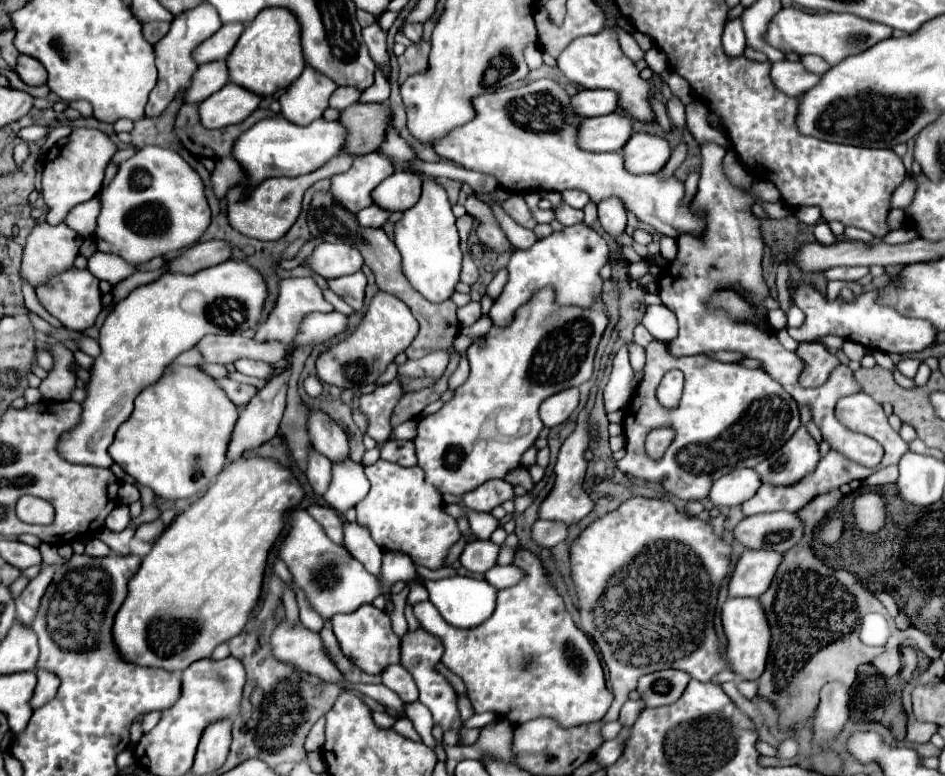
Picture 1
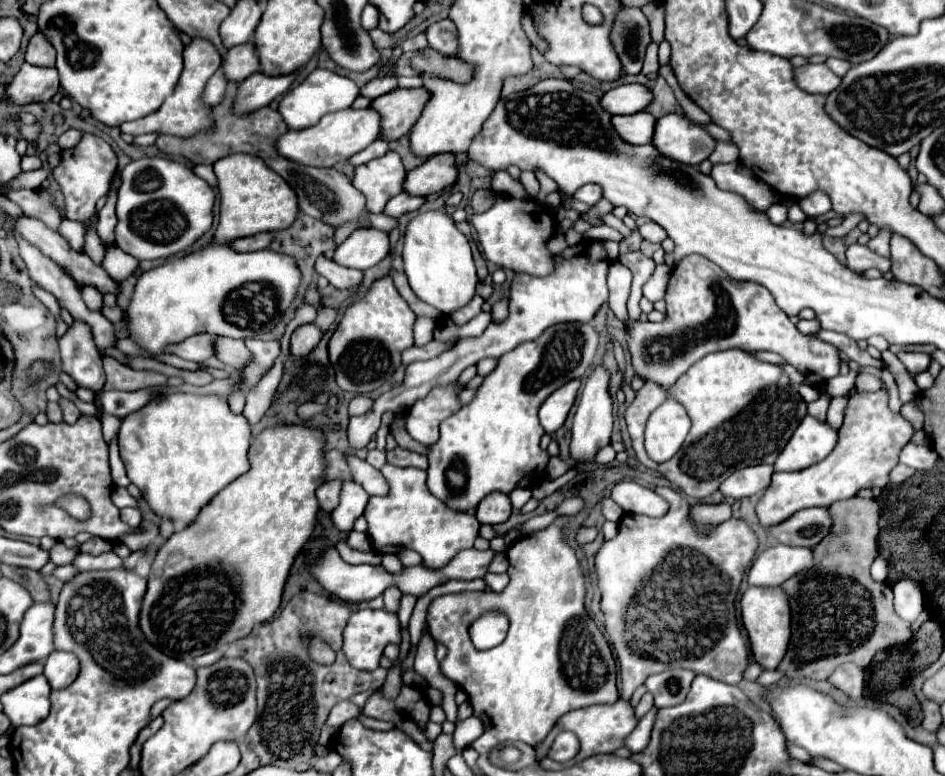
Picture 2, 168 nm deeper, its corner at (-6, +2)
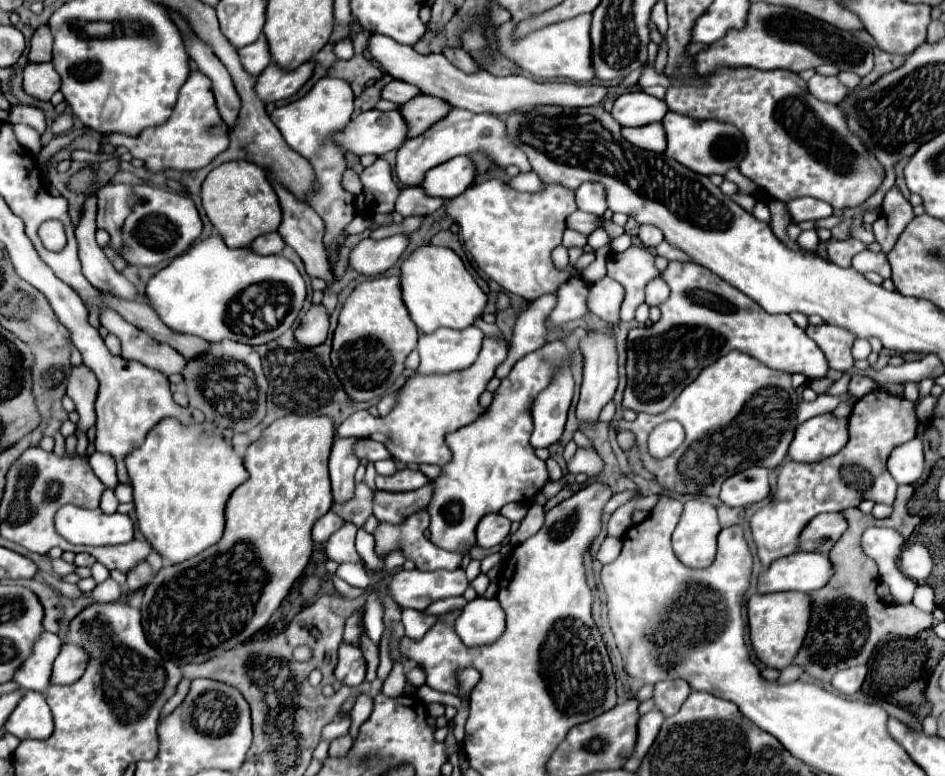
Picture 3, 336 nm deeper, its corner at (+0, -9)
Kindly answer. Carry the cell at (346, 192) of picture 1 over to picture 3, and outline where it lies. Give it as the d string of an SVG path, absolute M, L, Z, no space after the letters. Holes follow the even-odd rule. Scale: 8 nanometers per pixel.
M378 158L370 168L360 174L364 206L370 214L390 214L394 212L394 202L400 194L398 186L392 180L390 164L384 158Z

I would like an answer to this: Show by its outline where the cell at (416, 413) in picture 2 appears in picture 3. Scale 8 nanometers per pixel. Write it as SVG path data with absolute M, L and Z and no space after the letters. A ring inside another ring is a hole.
M484 336L478 360L470 368L448 374L412 376L400 390L398 404L388 416L376 418L370 416L368 412L356 412L338 426L336 434L372 438L382 442L388 448L388 452L394 458L402 460L404 464L426 462L426 464L444 466L444 462L450 460L450 450L444 442L444 436L474 422L484 412L484 408L478 404L478 396L484 392L488 380L494 376L496 366L506 360L506 352L508 352L508 342L504 338Z

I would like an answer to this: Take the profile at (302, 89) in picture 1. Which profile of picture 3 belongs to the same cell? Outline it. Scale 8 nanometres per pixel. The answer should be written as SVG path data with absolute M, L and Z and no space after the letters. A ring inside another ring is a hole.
M326 76L320 78L306 96L288 102L280 108L274 108L270 114L272 122L278 126L290 148L296 148L296 152L308 156L308 160L312 160L312 166L316 168L316 180L320 180L320 196L312 200L312 208L320 214L320 218L326 224L326 234L324 234L326 246L330 246L332 242L340 246L346 238L344 228L354 218L354 196L348 196L348 192L340 188L340 176L346 170L344 152L336 148L332 142L324 142L332 132L348 124L352 112L354 112L354 94L348 82Z

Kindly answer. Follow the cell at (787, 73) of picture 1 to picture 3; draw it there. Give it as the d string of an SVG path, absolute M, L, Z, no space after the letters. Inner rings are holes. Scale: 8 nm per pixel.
M814 74L808 80L808 92L812 92L812 96L816 96L822 102L840 104L840 100L844 100L844 94L848 94L848 88L844 88L836 80L836 76L820 76L820 74Z

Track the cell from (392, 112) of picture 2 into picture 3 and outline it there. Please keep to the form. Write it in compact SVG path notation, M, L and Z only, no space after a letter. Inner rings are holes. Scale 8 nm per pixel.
M418 94L398 108L398 112L402 114L408 126L408 138L424 134L432 124L442 120L448 110L450 110L450 104L426 94Z

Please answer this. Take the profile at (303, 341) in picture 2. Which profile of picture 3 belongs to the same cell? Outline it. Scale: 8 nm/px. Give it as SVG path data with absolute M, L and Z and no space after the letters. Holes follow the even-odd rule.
M322 304L312 306L304 318L300 320L298 328L294 330L294 338L302 346L320 346L328 336L328 314Z

